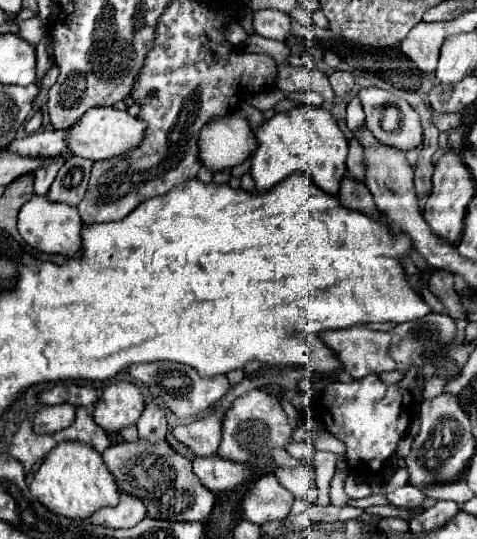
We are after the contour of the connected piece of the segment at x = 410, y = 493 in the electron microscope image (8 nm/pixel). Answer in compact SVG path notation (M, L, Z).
M409 483L403 485L403 487L397 487L395 491L387 493L385 497L387 497L387 501L389 501L391 505L403 507L403 509L407 509L407 507L417 507L417 505L421 505L423 499L425 499L423 491L421 491L419 487L409 485Z

